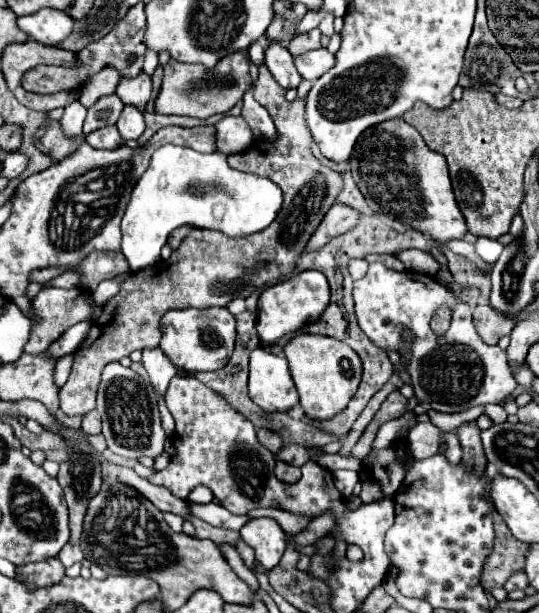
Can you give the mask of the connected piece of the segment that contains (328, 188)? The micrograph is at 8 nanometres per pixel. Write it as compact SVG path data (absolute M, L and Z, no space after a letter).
M265 63L259 65L259 77L253 85L253 97L269 111L277 127L277 141L255 139L249 149L237 155L229 155L227 161L229 167L237 171L267 177L281 187L283 209L279 211L279 217L267 229L251 233L251 237L231 239L211 229L193 229L173 251L169 261L159 261L153 267L133 273L123 283L121 291L103 307L101 317L91 325L91 333L79 345L71 375L59 393L63 413L85 415L87 411L93 411L103 367L111 361L127 357L135 349L157 347L161 341L161 317L167 311L183 307L225 307L231 297L249 297L261 287L291 277L303 251L319 249L333 237L343 235L357 225L361 217L359 211L349 205L335 203L337 195L343 189L343 175L325 167L311 153L313 141L305 121L305 99L287 101L285 89L271 77Z

